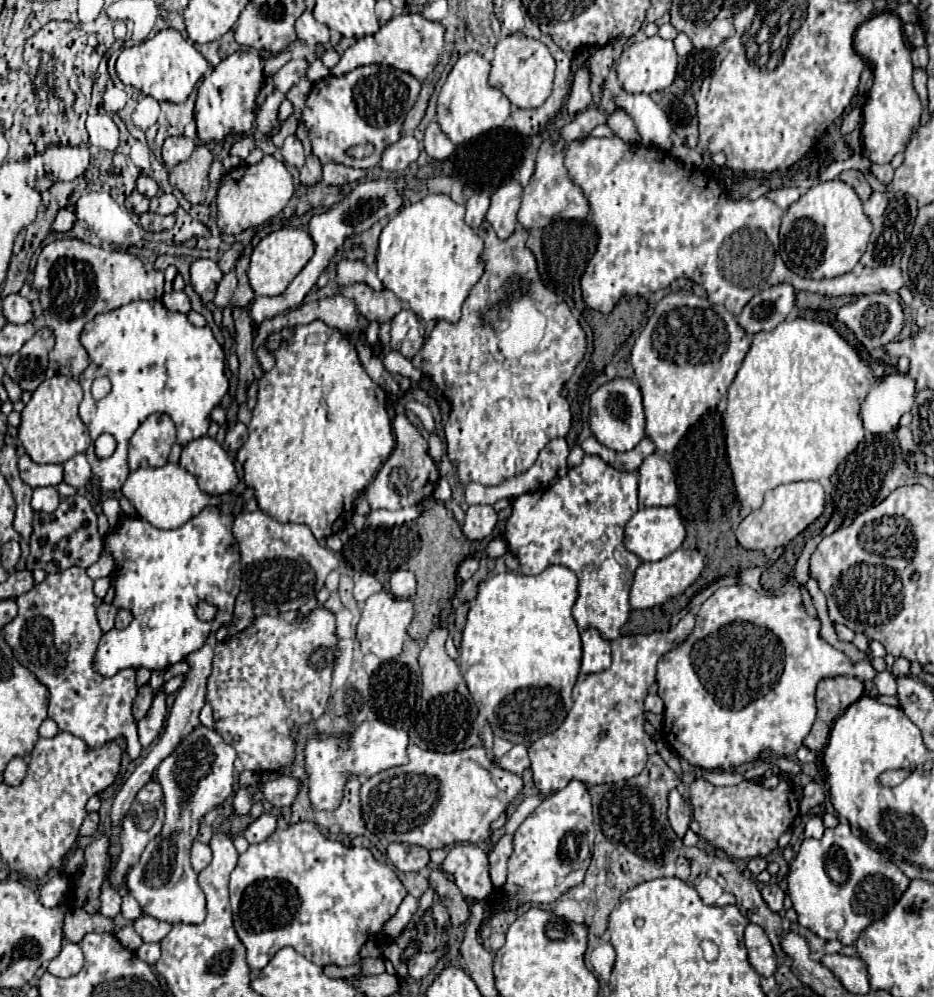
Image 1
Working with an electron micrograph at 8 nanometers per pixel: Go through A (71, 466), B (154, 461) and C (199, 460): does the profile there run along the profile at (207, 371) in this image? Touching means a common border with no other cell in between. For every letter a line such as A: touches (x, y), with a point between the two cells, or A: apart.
A: touches (90, 466)
B: touches (139, 426)
C: touches (195, 439)

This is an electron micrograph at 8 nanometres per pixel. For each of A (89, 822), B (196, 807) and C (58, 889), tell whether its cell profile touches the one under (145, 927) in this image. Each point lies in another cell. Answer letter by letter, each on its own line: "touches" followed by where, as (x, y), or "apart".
A: apart
B: touches (157, 919)
C: apart

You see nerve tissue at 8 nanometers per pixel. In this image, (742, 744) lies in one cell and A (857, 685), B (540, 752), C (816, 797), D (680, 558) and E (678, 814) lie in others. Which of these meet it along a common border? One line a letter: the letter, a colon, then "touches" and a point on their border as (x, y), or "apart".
A: touches (816, 691)
B: touches (677, 646)
C: apart
D: apart
E: apart

